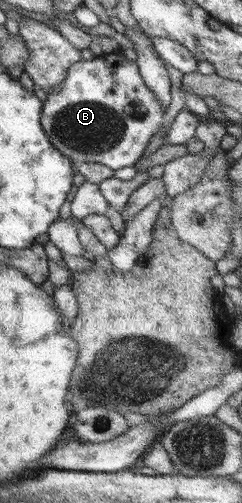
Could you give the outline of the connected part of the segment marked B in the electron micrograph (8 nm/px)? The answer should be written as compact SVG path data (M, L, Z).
M110 53L80 61L68 69L66 79L54 87L43 102L40 124L50 143L73 162L101 163L110 169L120 169L134 164L143 157L154 133L164 123L165 111L162 102L144 83L136 63L126 59L123 53Z

